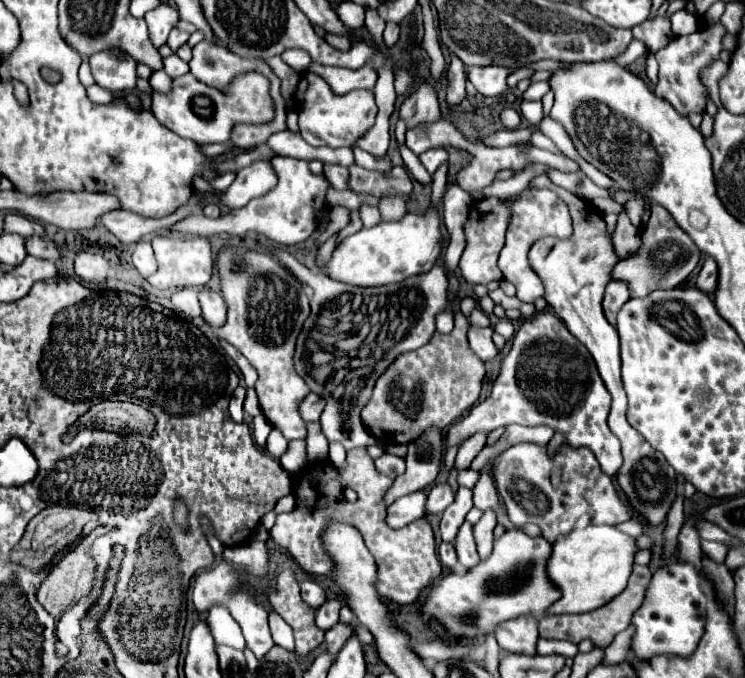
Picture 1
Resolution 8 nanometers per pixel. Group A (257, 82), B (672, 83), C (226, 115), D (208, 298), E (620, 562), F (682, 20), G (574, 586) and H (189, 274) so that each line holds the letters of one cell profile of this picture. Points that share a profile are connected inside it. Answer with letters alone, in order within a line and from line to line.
A C
B
D
E G
F
H

